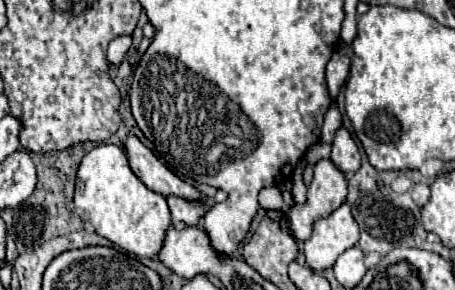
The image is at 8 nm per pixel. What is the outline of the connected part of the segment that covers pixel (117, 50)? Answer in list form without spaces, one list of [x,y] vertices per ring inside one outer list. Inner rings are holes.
[[[118,36],[118,38],[114,38],[110,42],[110,46],[108,46],[108,54],[106,54],[108,62],[118,68],[122,64],[122,60],[124,60],[130,44],[132,44],[132,36]]]

